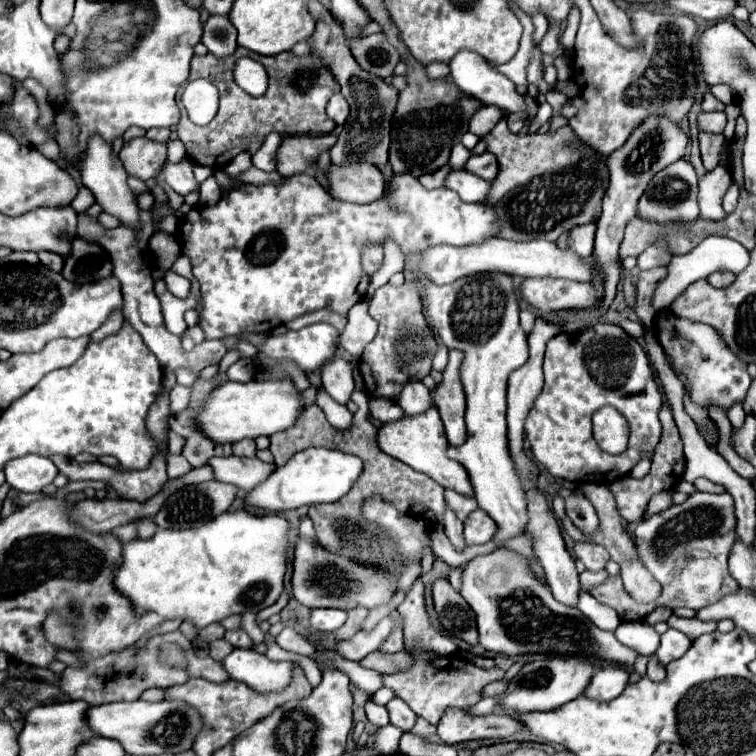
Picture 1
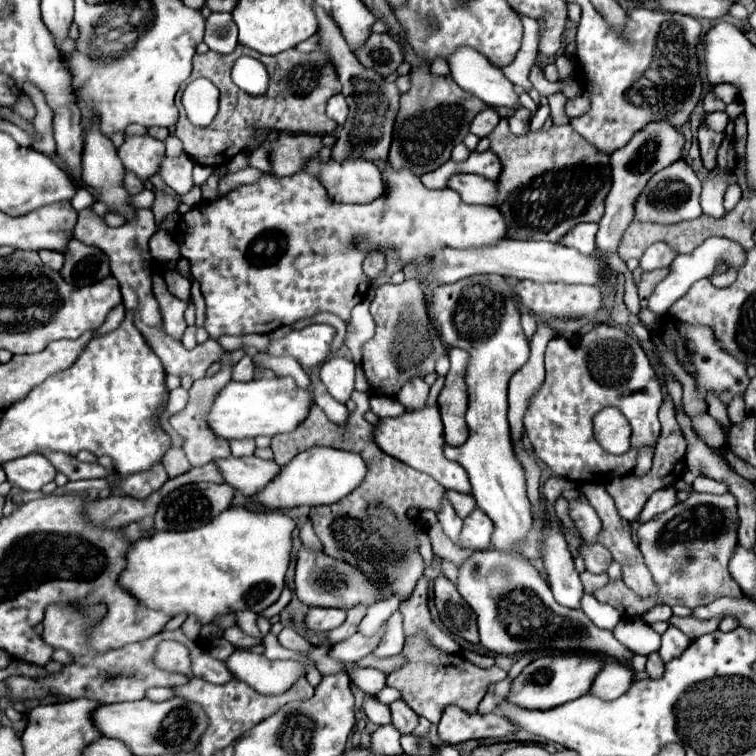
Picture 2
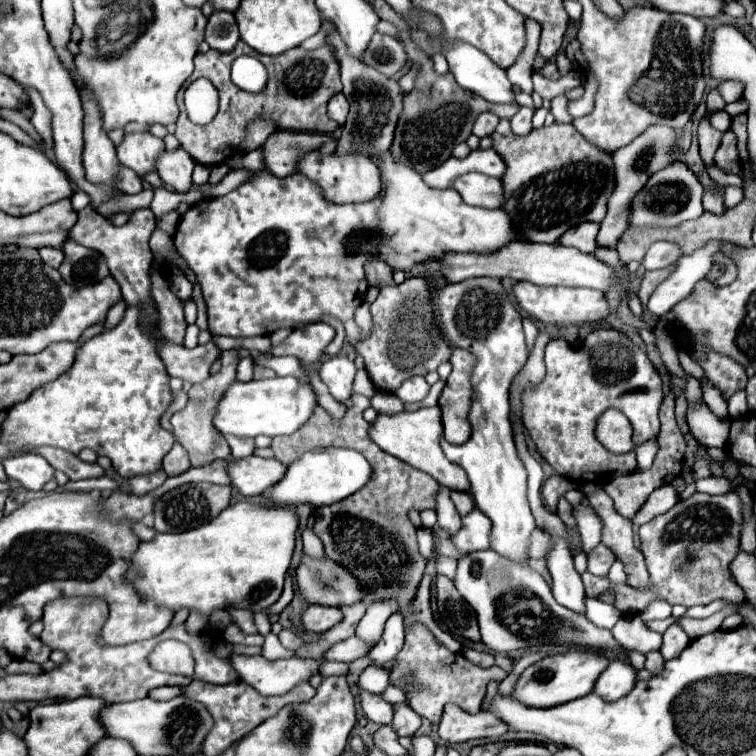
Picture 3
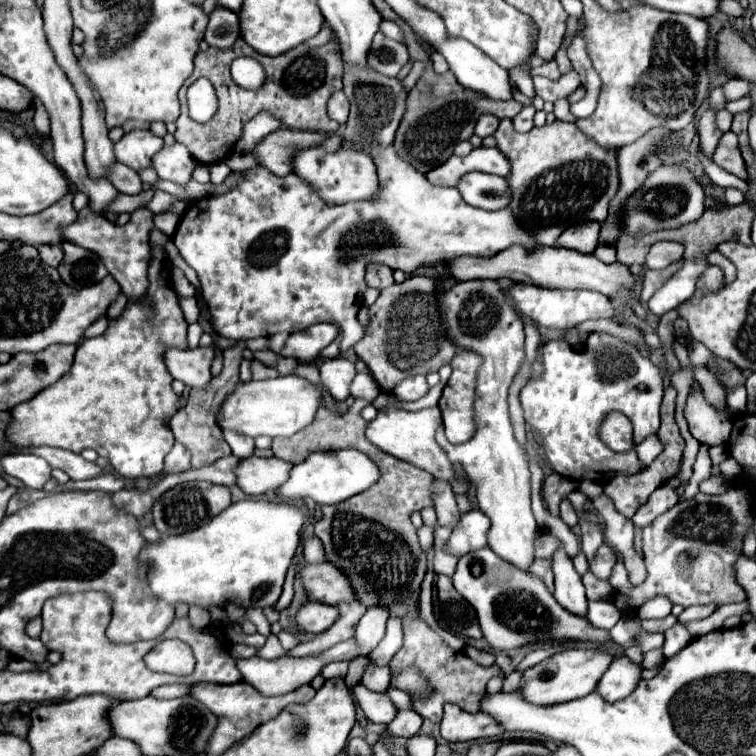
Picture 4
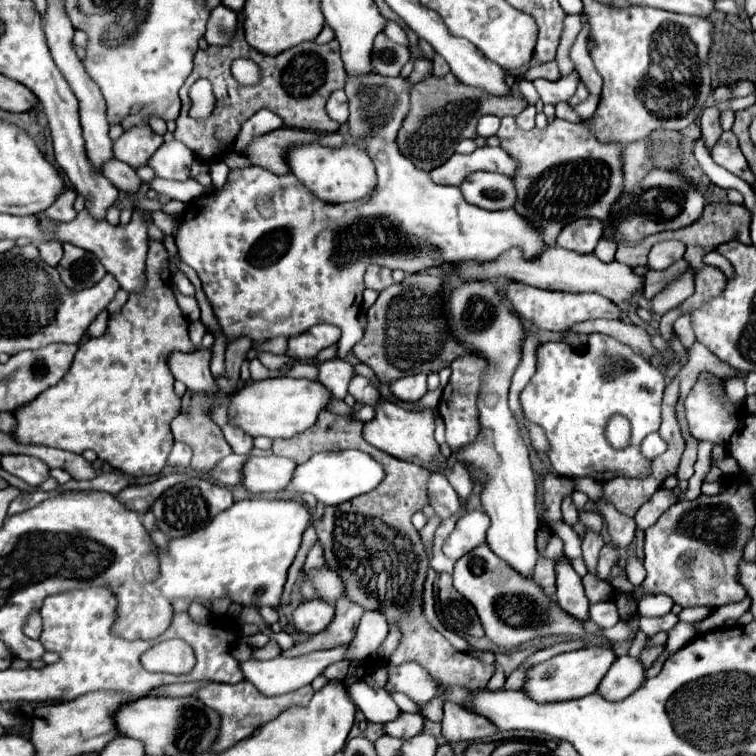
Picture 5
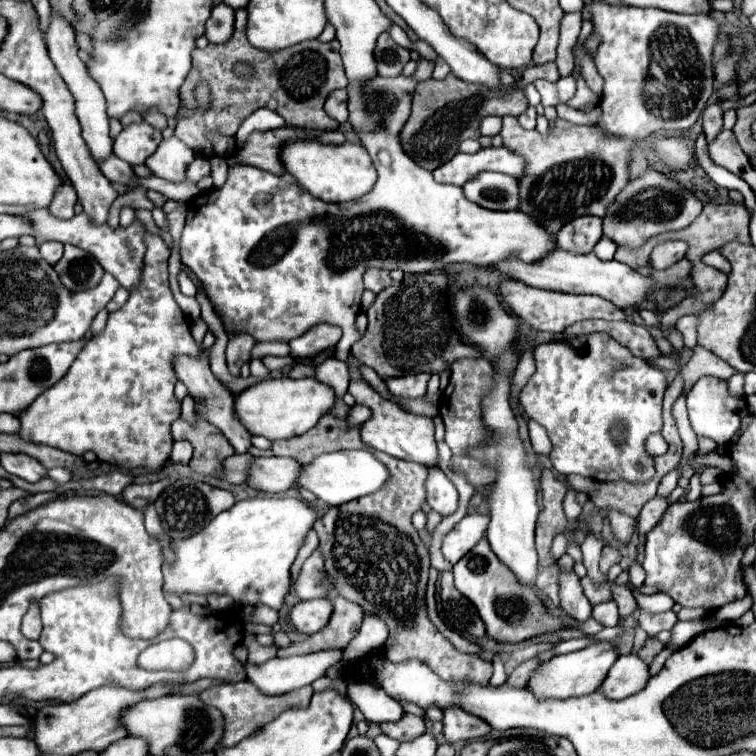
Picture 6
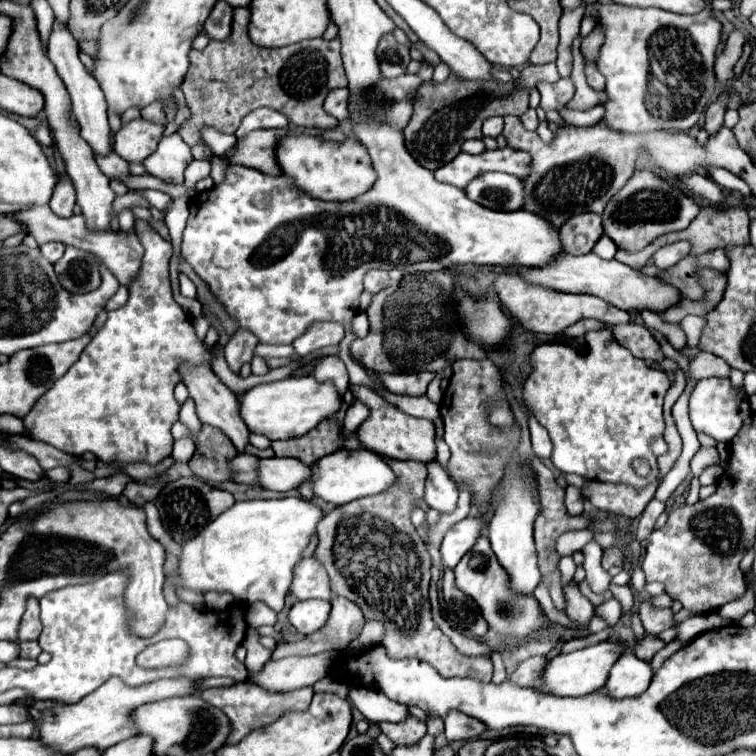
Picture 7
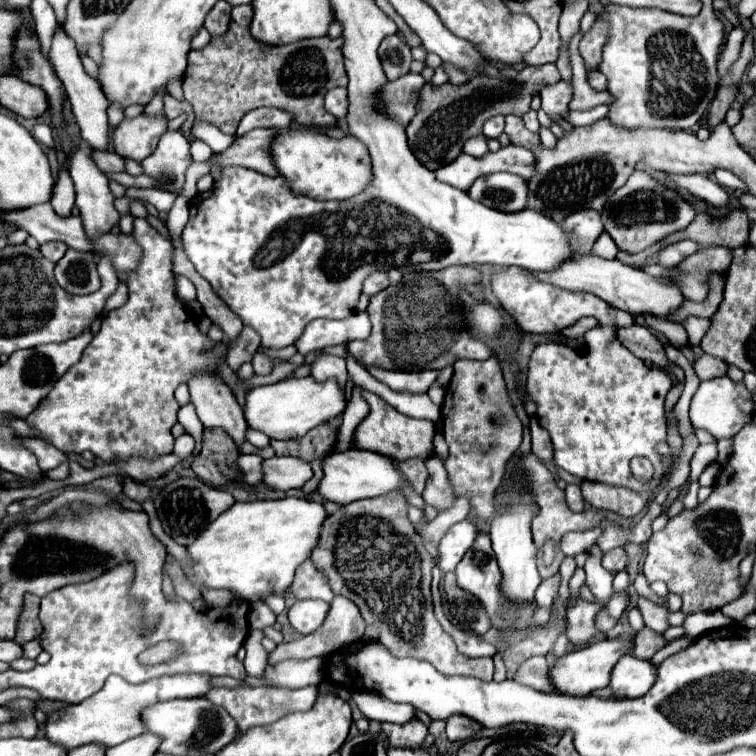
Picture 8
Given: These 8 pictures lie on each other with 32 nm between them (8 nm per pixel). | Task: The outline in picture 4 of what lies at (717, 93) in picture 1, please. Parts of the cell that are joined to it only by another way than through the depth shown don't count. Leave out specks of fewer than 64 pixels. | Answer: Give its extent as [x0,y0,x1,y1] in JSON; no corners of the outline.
[722,79,749,101]

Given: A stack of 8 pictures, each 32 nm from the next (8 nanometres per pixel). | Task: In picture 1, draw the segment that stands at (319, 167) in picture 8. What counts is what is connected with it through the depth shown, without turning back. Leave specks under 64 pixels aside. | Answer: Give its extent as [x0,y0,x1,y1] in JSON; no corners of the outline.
[326,164,386,204]

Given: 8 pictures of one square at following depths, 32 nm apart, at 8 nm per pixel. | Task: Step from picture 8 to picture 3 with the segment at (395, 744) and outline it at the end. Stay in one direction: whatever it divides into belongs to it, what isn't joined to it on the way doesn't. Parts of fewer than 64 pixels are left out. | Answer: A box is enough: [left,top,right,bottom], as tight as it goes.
[392,704,420,736]

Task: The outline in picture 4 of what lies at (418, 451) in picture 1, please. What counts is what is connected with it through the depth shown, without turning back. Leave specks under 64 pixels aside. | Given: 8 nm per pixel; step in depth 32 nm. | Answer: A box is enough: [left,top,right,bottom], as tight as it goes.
[366,408,462,484]

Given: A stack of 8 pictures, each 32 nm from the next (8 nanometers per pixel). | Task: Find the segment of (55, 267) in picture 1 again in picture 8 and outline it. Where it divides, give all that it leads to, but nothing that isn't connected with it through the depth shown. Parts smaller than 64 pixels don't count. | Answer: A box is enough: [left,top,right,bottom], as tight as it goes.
[40,242,68,262]

